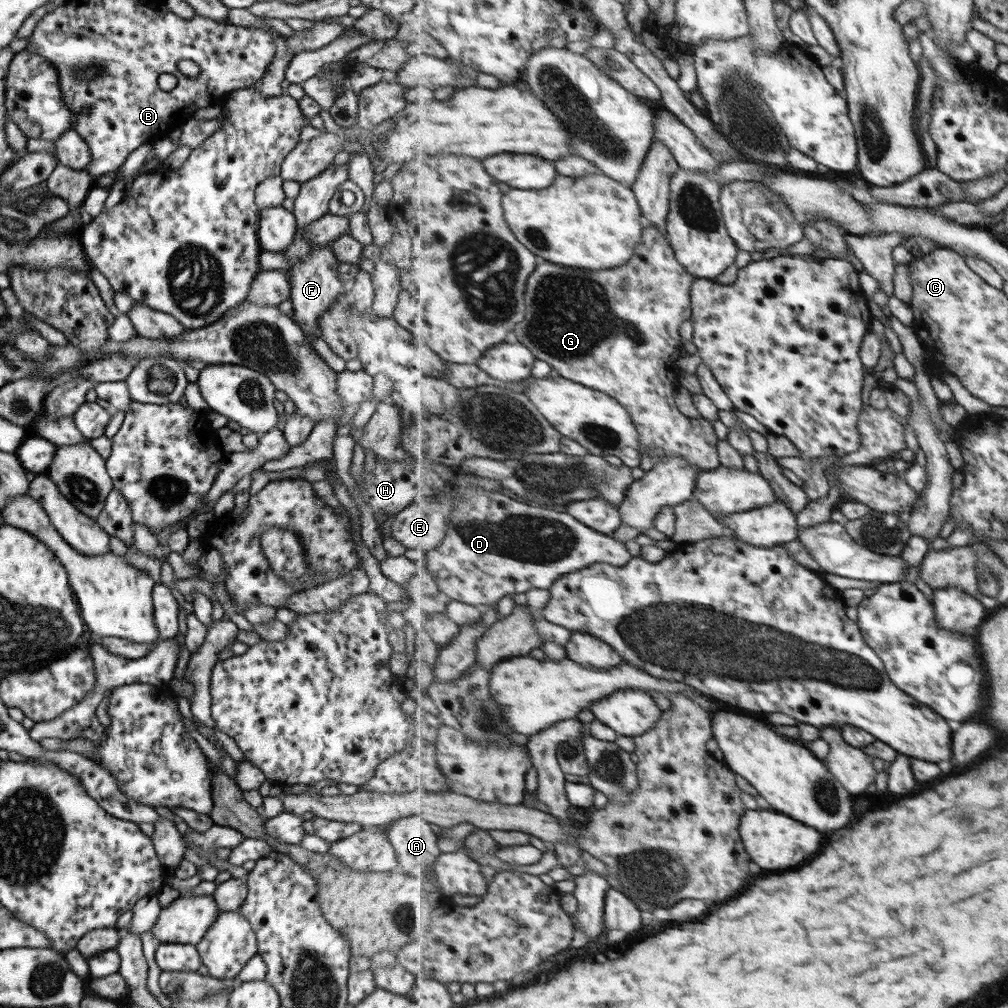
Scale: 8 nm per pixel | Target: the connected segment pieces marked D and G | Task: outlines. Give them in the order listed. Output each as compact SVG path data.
M453 486L454 491L464 492L463 500L457 502L457 510L453 514L450 514L450 522L447 525L446 537L443 539L441 545L437 549L433 549L428 554L424 554L421 557L424 559L426 565L428 566L428 584L426 598L430 600L436 600L442 596L445 596L448 600L458 600L459 602L464 602L470 605L495 605L501 598L509 596L509 594L521 594L531 590L531 588L540 589L550 589L554 585L555 581L558 581L563 575L574 573L575 571L586 569L588 566L595 565L596 563L611 563L613 566L625 566L628 562L631 562L633 556L631 556L631 549L619 542L618 539L612 536L607 536L607 534L601 534L602 531L593 530L586 523L579 522L574 515L569 514L566 510L565 512L557 512L552 509L542 508L542 506L535 503L523 504L523 502L517 502L509 496L501 493L500 490L484 490L479 486L469 486L466 488L460 488Z
M646 217L642 219L642 224L642 242L639 243L635 250L634 258L631 258L631 261L627 265L621 266L621 268L618 266L615 270L597 270L595 272L595 270L581 270L581 268L563 268L563 266L557 266L557 264L551 264L551 262L539 264L537 270L535 270L535 274L529 278L529 286L527 286L526 317L515 329L517 332L513 331L513 338L527 346L533 352L536 359L545 361L545 363L551 366L556 374L564 376L573 382L583 384L583 386L599 389L601 392L617 398L630 411L630 415L638 427L638 433L641 434L641 466L646 471L653 470L655 465L663 461L664 458L668 458L668 456L682 456L701 471L715 470L721 467L719 454L717 454L717 442L720 440L717 438L713 426L711 426L711 421L708 421L703 416L698 419L689 418L678 409L675 382L669 378L670 365L674 364L675 352L677 352L678 346L681 345L682 335L680 334L680 330L682 324L692 318L693 286L698 278L679 263L678 256L675 255L675 250L671 245L668 235L665 235L663 231L659 231L659 227L655 227L655 224L651 223L651 220Z

